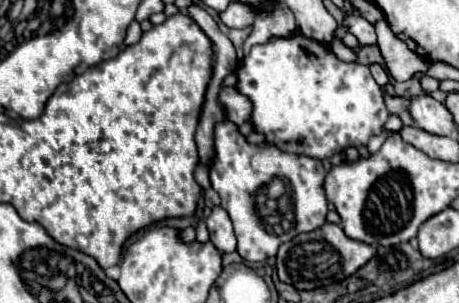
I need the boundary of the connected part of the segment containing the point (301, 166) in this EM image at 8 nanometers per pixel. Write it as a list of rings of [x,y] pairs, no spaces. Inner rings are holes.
[[[231,121],[215,125],[215,161],[209,169],[211,185],[221,197],[221,207],[233,215],[235,235],[237,235],[237,253],[243,255],[245,261],[265,261],[277,255],[281,243],[293,239],[297,233],[313,231],[325,223],[327,215],[327,199],[323,193],[323,177],[325,169],[319,159],[307,155],[293,155],[281,151],[273,143],[251,145],[245,135],[241,135],[239,127]],[[275,177],[283,179],[283,193],[289,193],[293,199],[293,215],[295,225],[281,235],[269,233],[261,223],[261,217],[255,211],[255,195],[263,185],[269,185]]]

